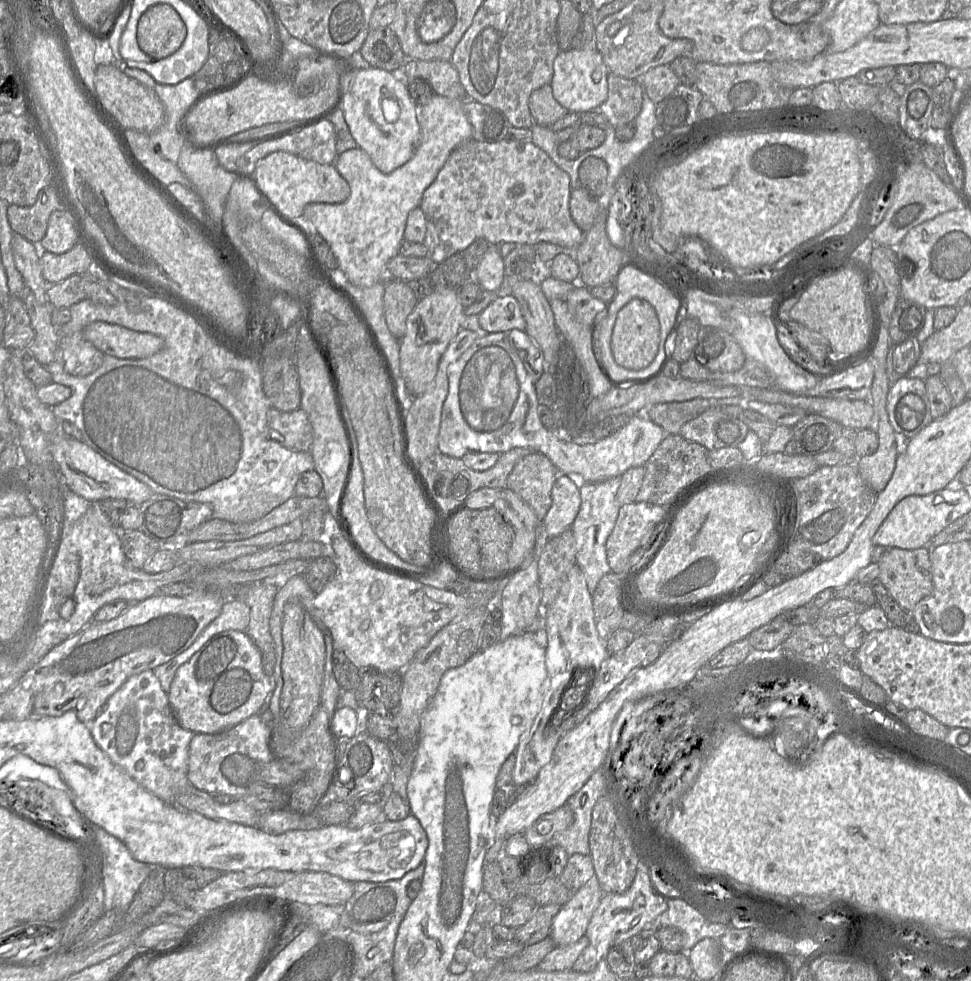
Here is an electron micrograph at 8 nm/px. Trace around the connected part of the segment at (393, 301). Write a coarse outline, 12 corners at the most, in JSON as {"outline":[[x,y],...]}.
{"outline":[[406,282],[385,283],[387,327],[401,341],[419,300]]}

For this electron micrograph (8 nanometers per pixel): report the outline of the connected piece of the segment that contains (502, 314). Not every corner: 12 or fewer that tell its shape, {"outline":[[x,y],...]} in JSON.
{"outline":[[513,295],[500,296],[479,314],[486,332],[526,330]]}

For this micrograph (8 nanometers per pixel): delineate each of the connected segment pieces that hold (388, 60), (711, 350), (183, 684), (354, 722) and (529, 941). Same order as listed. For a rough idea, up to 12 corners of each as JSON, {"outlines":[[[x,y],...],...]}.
{"outlines":[[[390,27],[370,30],[360,56],[392,73],[406,63]],[[700,328],[694,357],[711,372],[746,361],[734,337]],[[246,632],[211,637],[168,698],[216,734],[267,711],[274,675]],[[364,707],[337,708],[330,721],[335,742],[366,732]],[[562,906],[538,907],[514,940],[528,946],[550,938]]]}

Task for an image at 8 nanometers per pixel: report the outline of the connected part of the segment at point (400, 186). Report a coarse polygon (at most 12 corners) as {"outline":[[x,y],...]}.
{"outline":[[461,99],[417,107],[421,141],[384,174],[357,147],[334,166],[343,203],[303,217],[355,286],[382,282],[452,151],[473,139]]}

